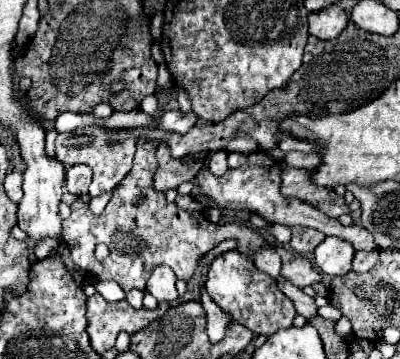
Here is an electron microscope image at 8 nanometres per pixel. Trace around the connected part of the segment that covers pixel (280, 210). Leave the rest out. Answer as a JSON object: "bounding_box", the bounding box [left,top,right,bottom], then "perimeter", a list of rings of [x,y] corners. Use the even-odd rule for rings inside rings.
{"bounding_box":[195,152,379,250],"perimeter":[[[255,152],[247,158],[245,166],[237,168],[237,170],[227,170],[221,178],[215,178],[207,168],[201,168],[199,174],[195,176],[195,186],[197,192],[201,196],[205,196],[207,200],[211,200],[215,206],[219,208],[243,208],[243,210],[251,210],[259,216],[263,216],[269,222],[275,224],[285,224],[285,226],[307,226],[307,228],[315,228],[321,230],[325,236],[337,236],[347,240],[349,244],[353,244],[355,250],[379,250],[379,246],[375,244],[373,236],[363,228],[363,226],[343,226],[339,224],[339,220],[333,220],[325,214],[321,214],[315,206],[309,206],[309,202],[301,202],[299,198],[285,198],[279,192],[279,184],[281,184],[281,166],[279,162],[275,162],[273,158],[265,156],[263,152]]]}

